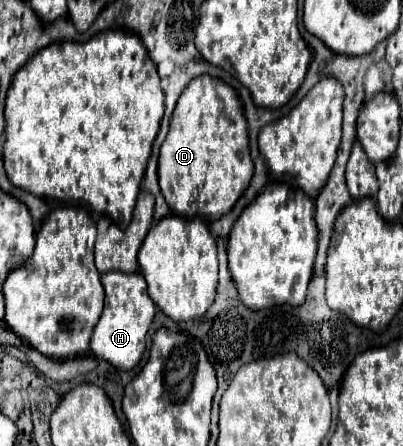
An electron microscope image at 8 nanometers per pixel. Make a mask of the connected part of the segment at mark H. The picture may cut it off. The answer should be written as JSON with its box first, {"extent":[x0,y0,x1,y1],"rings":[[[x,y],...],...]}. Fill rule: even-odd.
{"extent":[90,272,156,370],"rings":[[[106,272],[102,274],[102,284],[106,290],[106,302],[100,322],[96,324],[90,340],[90,352],[116,368],[130,370],[140,362],[146,350],[146,334],[152,324],[156,306],[148,294],[148,284],[144,282],[144,276],[140,272]]]}

